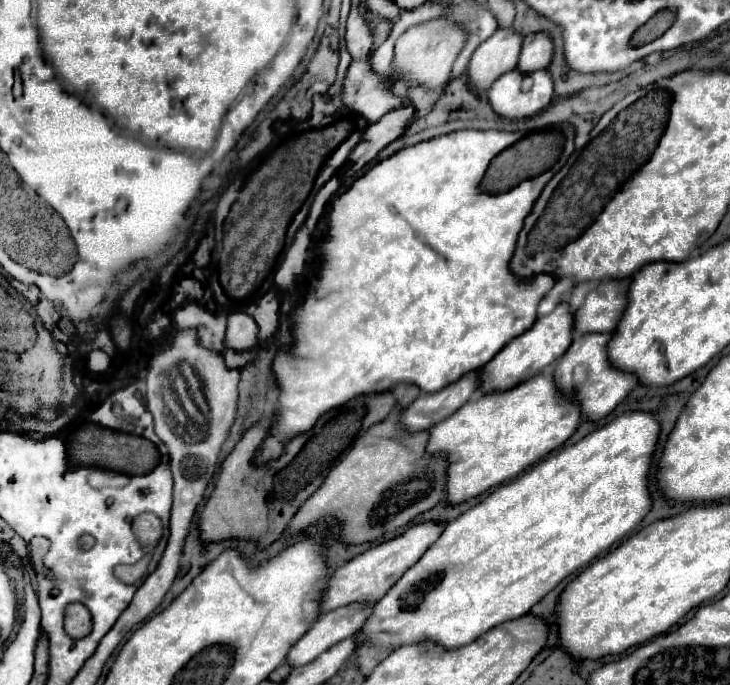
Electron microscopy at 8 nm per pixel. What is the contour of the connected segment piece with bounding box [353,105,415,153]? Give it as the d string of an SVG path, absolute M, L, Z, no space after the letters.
M413 105L399 107L399 109L383 115L381 121L369 125L369 129L363 135L363 141L355 147L353 153L379 153L385 145L389 145L391 141L399 139L405 133L413 115L415 115Z

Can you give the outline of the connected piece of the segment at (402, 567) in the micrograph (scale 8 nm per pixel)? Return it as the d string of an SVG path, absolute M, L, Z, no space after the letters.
M425 521L425 523L413 525L403 535L371 547L365 553L351 559L347 565L339 567L333 573L333 577L329 579L327 593L325 593L323 605L321 605L323 611L327 613L331 609L349 605L353 601L379 601L395 585L395 581L399 581L399 577L415 561L419 561L419 557L423 557L425 549L429 549L439 539L439 533L443 533L443 529L445 529L445 523L435 523L435 521Z

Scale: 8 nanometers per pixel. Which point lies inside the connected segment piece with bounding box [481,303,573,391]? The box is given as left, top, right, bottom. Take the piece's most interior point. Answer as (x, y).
(547, 340)

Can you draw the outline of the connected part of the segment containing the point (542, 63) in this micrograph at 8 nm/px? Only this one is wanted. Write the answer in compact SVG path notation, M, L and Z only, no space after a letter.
M545 31L531 33L523 41L523 49L521 49L517 67L523 73L547 69L547 65L553 59L553 51L555 51L555 47L553 47L553 39L549 33L545 33Z

